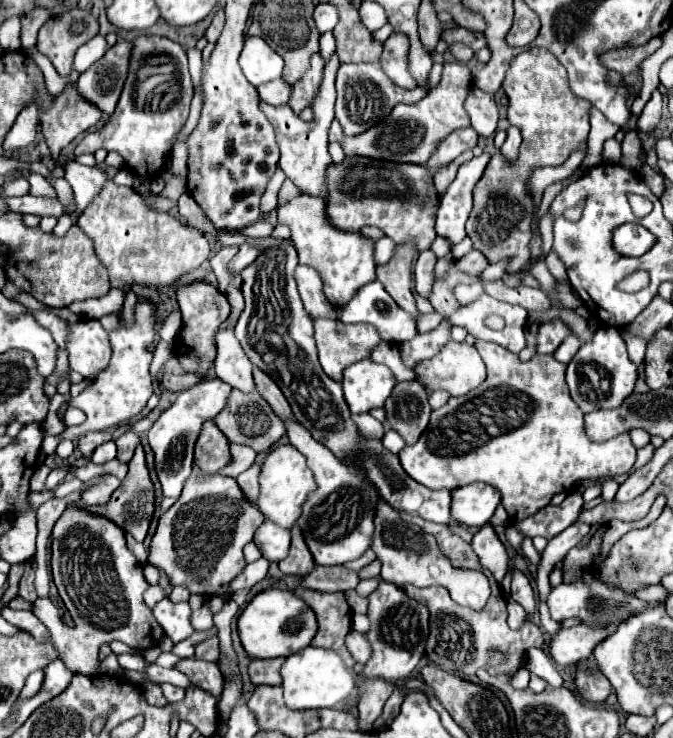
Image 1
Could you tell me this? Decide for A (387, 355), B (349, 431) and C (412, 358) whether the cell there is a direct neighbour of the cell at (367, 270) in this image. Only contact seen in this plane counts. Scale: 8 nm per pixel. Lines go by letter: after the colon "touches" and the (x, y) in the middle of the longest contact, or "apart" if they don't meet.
A: apart
B: touches (297, 252)
C: apart

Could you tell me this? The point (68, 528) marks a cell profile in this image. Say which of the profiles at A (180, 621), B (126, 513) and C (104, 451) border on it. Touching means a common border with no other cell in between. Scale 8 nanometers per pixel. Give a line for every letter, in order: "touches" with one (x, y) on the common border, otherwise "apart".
A: touches (152, 614)
B: touches (107, 518)
C: apart

